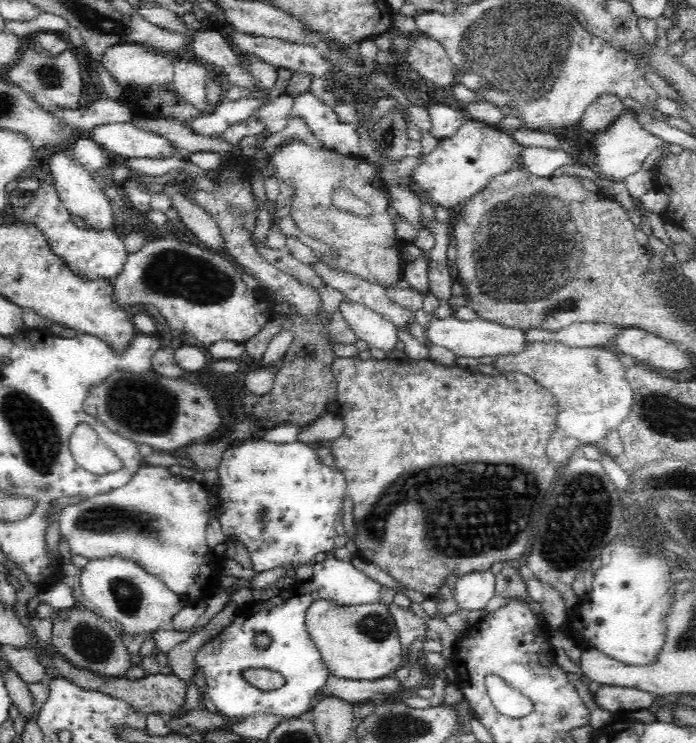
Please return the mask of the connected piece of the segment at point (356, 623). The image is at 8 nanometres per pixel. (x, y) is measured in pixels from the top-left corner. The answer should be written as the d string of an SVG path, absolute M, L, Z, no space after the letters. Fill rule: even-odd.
M318 600L306 612L306 631L334 677L374 681L402 667L402 647L393 616L383 603L336 606Z

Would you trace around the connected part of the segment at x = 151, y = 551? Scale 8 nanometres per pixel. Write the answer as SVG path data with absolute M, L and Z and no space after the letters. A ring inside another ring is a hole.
M144 464L120 488L98 493L72 506L64 506L58 512L58 530L60 536L68 542L72 555L80 554L88 559L114 555L127 557L152 576L158 577L174 594L189 602L197 601L216 587L214 582L221 574L221 560L206 543L208 514L213 507L206 488L207 483L200 472L180 464L169 467Z

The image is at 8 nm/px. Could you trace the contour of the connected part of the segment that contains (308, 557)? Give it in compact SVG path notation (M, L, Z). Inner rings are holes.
M250 438L238 446L226 449L217 468L219 490L216 496L220 508L219 522L225 538L238 538L248 550L252 568L257 573L272 568L297 569L308 564L316 554L334 551L334 520L343 510L346 481L339 470L321 464L317 451L303 442L264 443L262 438Z

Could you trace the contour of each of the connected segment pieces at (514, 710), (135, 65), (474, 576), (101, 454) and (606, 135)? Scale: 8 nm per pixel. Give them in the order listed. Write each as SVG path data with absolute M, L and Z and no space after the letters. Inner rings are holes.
M486 676L485 686L492 705L506 717L527 717L532 712L533 705L527 696L511 688L502 678Z
M118 44L107 48L102 58L104 70L118 82L124 92L168 84L174 78L174 58L140 44Z
M491 571L472 572L458 579L453 597L462 611L482 610L495 595L495 575Z
M80 423L69 440L74 460L90 473L102 474L119 470L122 461L99 439L95 430Z
M624 110L605 131L597 132L595 137L597 155L595 168L600 170L600 176L616 182L625 182L626 176L638 172L650 152L654 152L660 146L668 146L661 137L657 137L648 129L642 127L640 118L632 110Z

